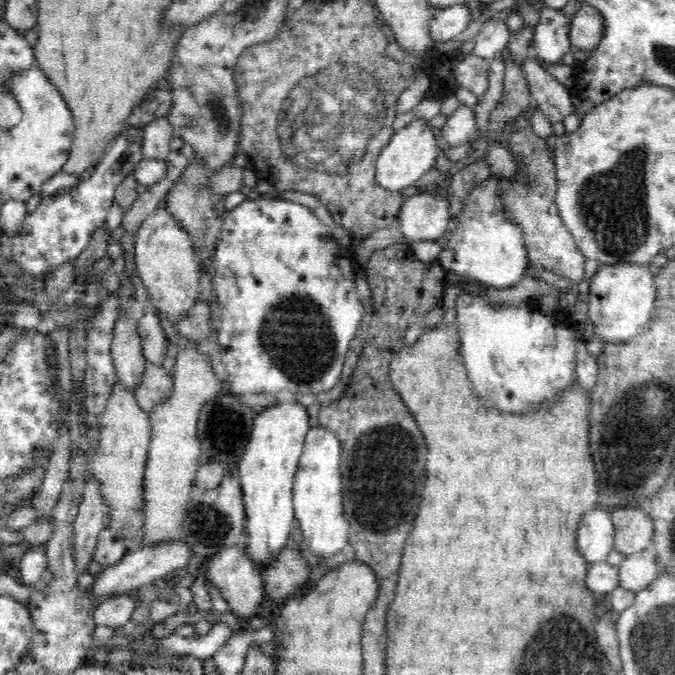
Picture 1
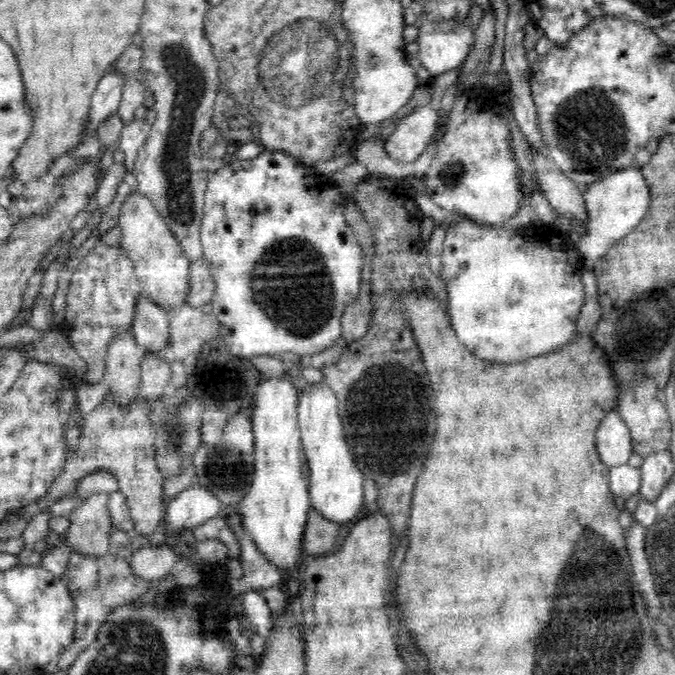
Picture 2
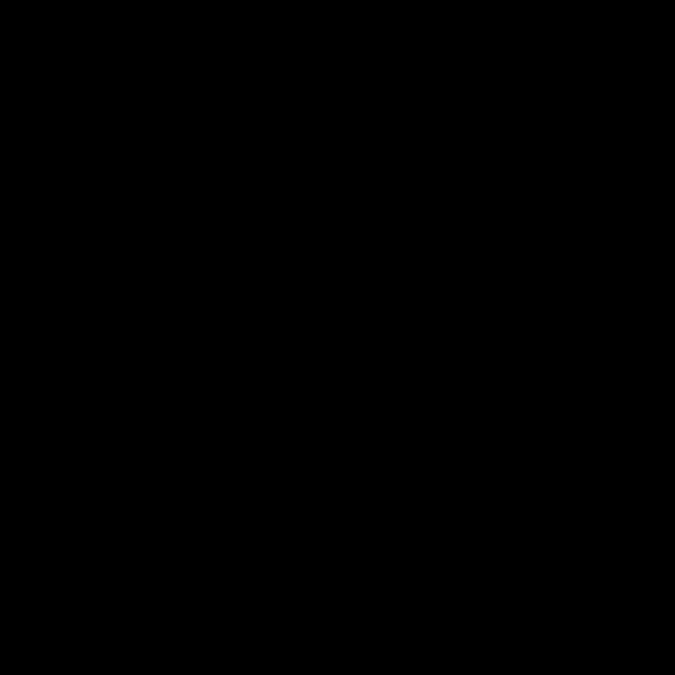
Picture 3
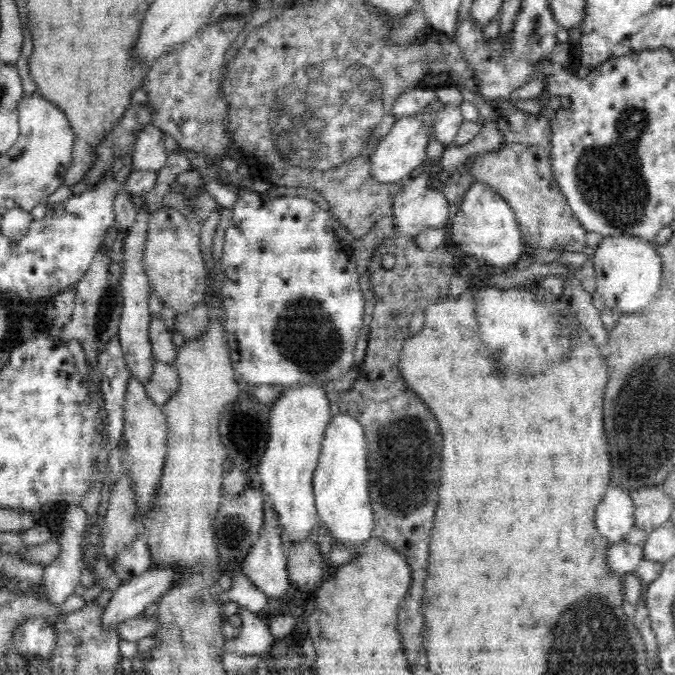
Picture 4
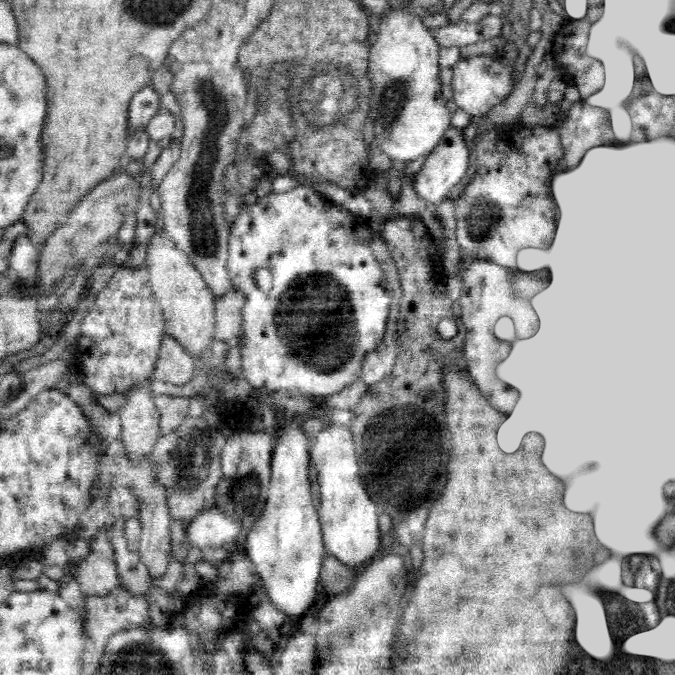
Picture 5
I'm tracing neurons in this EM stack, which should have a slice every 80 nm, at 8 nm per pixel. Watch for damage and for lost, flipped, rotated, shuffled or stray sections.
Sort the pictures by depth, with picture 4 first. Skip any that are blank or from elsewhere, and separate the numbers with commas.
4, 1, 2, 5

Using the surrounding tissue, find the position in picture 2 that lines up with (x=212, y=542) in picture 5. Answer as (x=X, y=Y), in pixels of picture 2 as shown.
(x=200, y=508)

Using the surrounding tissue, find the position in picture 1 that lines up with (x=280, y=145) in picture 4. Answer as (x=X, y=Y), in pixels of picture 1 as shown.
(x=283, y=150)

